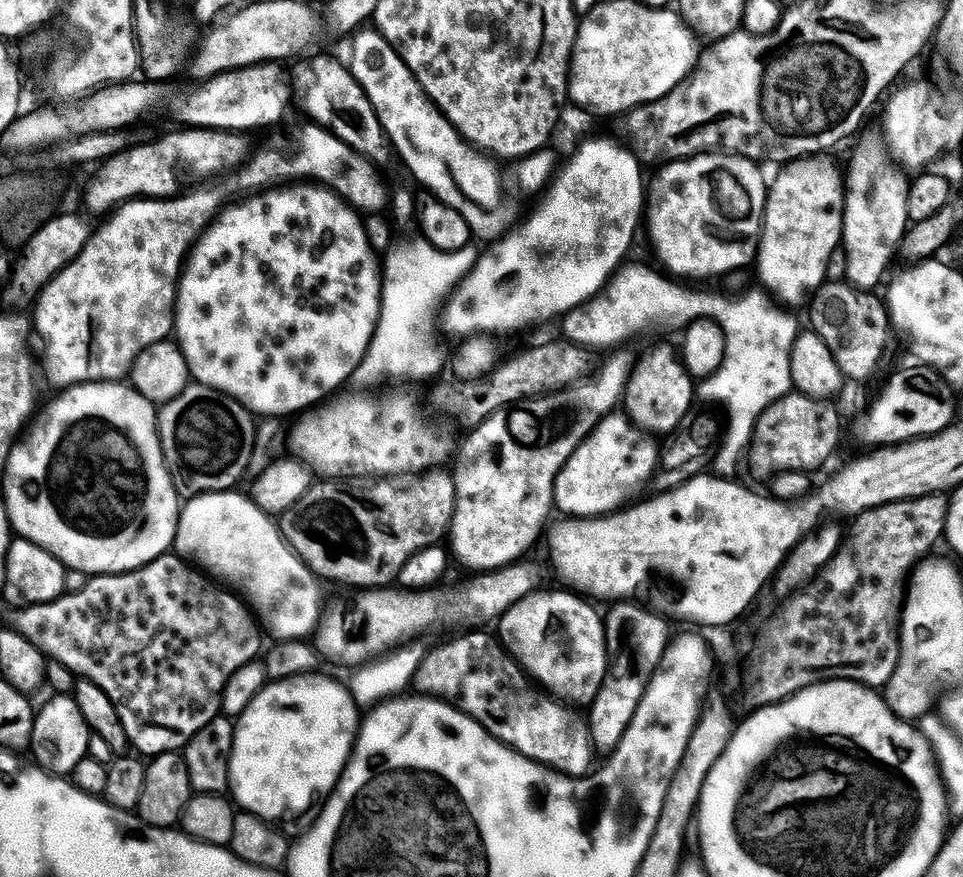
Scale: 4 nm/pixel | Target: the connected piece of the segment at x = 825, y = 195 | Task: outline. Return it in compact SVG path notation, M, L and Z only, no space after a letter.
M805 158L789 163L768 189L758 253L760 280L784 306L800 304L804 299L805 303L825 283L830 254L844 239L845 189L836 184L823 160Z

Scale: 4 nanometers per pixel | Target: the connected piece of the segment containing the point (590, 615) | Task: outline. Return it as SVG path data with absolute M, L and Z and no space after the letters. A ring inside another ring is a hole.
M533 594L517 602L498 621L499 639L513 660L528 673L537 685L543 686L561 701L591 705L608 673L608 639L604 637L601 613L596 613L584 600L576 596L540 596Z

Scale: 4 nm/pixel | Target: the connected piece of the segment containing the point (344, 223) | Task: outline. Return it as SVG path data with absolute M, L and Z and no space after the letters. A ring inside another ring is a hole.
M322 186L316 187L320 188L274 190L257 198L247 199L250 201L238 208L221 211L214 223L196 241L186 261L176 294L174 336L188 363L191 379L197 384L205 384L207 388L226 393L257 417L264 416L260 418L288 416L291 412L312 408L319 400L326 399L331 392L338 391L340 384L347 385L371 346L380 318L382 276L378 271L378 262L376 264L374 260L376 258L365 221L360 221L361 213L341 200L334 192Z

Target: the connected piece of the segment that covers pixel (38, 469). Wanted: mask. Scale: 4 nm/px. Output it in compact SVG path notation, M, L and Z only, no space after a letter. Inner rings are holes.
M124 382L78 384L61 392L64 393L49 406L48 412L42 413L43 411L41 411L39 413L39 416L41 415L40 421L38 421L38 416L35 423L31 425L31 428L33 427L32 433L30 433L30 428L27 435L13 447L8 456L8 467L2 472L2 476L4 476L2 500L8 506L8 519L11 520L17 537L45 548L47 552L54 554L64 563L65 569L83 572L89 577L106 576L117 572L133 572L135 568L141 568L154 562L173 547L182 509L182 498L176 493L176 487L171 474L168 472L168 467L164 461L164 451L160 445L157 405Z

